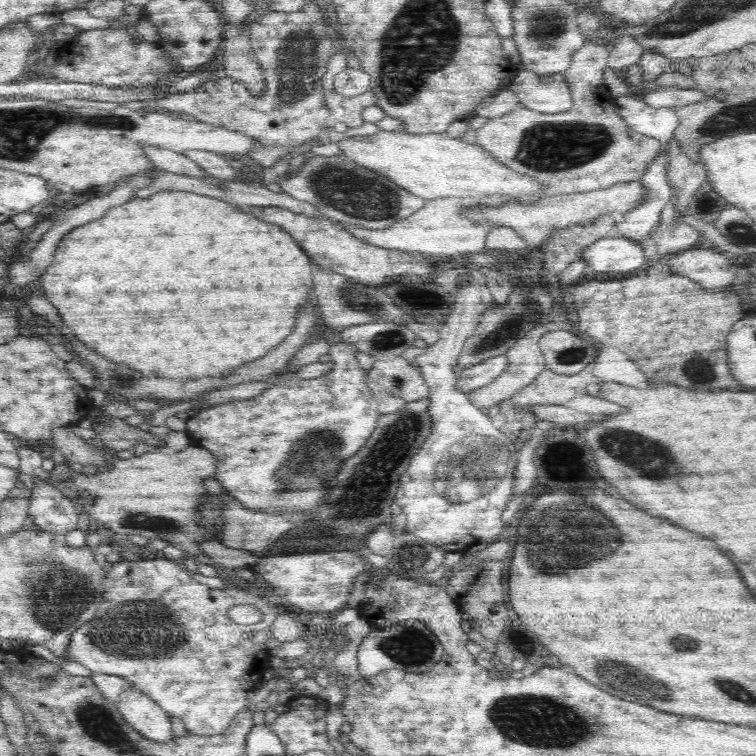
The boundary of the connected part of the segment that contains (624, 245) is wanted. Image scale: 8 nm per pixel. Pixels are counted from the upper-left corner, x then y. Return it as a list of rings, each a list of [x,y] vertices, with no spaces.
[[[600,238],[593,242],[580,256],[586,261],[592,274],[608,274],[610,278],[640,268],[647,257],[638,242],[629,238]]]

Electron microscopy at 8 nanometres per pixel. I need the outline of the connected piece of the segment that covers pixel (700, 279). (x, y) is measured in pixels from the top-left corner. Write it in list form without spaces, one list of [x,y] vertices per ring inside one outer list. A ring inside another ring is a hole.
[[[692,248],[678,253],[666,263],[672,274],[686,276],[712,292],[722,292],[731,286],[738,270],[725,252],[714,248]]]

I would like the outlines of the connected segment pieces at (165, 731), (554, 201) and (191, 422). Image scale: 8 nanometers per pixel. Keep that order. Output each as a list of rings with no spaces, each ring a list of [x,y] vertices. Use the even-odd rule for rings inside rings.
[[[131,687],[120,694],[117,709],[132,726],[152,742],[170,742],[174,738],[170,715],[149,696]]]
[[[639,179],[626,183],[618,183],[610,188],[602,188],[590,192],[563,194],[549,196],[534,201],[533,203],[516,203],[508,201],[500,206],[470,207],[464,214],[465,218],[472,222],[491,222],[491,226],[503,226],[515,230],[526,245],[530,248],[543,248],[545,240],[550,236],[552,229],[563,229],[571,224],[584,224],[594,220],[603,214],[616,213],[622,217],[626,211],[643,201],[645,188]]]
[[[333,342],[330,347],[333,368],[312,381],[289,378],[250,399],[225,402],[206,407],[187,419],[185,432],[194,446],[208,449],[218,461],[215,479],[222,485],[228,496],[234,496],[244,508],[256,512],[284,512],[284,510],[312,510],[324,500],[324,480],[338,472],[338,466],[354,456],[373,430],[378,426],[380,411],[371,390],[366,385],[368,372],[356,360],[358,352],[353,344]],[[316,430],[316,442],[312,434]]]

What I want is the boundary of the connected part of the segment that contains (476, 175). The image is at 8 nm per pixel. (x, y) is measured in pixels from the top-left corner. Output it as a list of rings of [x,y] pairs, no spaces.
[[[379,130],[366,137],[342,139],[338,136],[335,139],[343,151],[341,155],[360,165],[360,168],[374,170],[426,201],[450,196],[474,198],[494,194],[523,198],[544,190],[542,183],[515,172],[482,147],[451,138],[446,133],[412,134]]]

